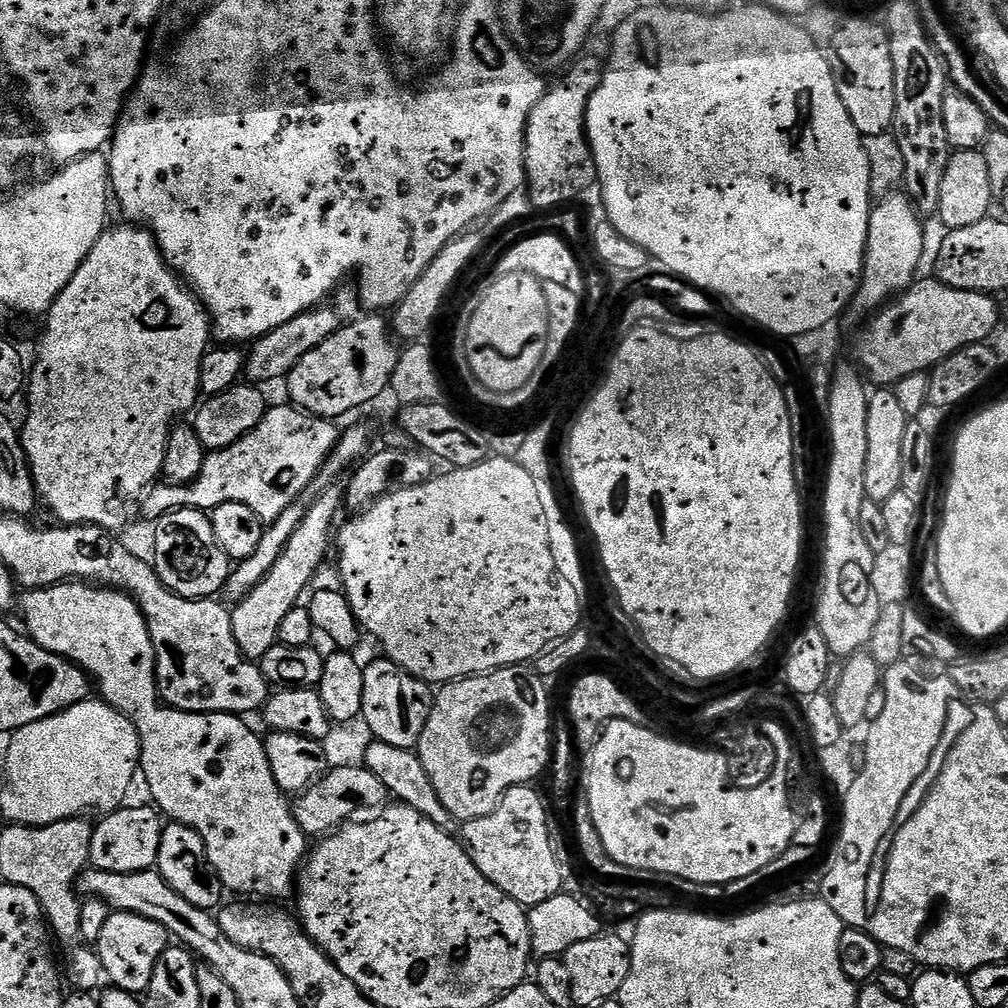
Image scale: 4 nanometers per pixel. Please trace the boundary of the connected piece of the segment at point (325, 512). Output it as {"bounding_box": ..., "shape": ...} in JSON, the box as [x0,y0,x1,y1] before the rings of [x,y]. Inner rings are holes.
{"bounding_box":[231,485,344,662],"shape":[[[328,485],[319,493],[262,582],[231,609],[231,630],[234,632],[237,651],[245,659],[258,662],[277,643],[277,630],[282,619],[292,608],[297,607],[298,598],[303,590],[305,593],[315,572],[325,561],[326,550],[330,548],[330,524],[343,504],[344,490],[341,485]]]}

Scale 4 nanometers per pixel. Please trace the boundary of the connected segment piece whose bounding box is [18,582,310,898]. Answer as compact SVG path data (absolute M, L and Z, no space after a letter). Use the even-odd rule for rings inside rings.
M65 582L63 584L54 584L50 588L34 588L25 591L23 595L24 597L21 600L19 597L18 600L18 612L20 608L21 614L24 615L25 626L23 625L23 627L26 629L27 635L31 636L32 641L38 646L42 646L59 656L65 656L67 660L71 660L73 664L83 668L94 681L95 687L96 684L100 687L99 699L116 709L117 712L122 713L127 720L132 721L136 733L140 736L140 766L138 772L142 780L144 776L144 784L148 787L149 794L152 795L153 801L151 800L151 803L169 821L184 824L200 835L202 842L206 846L210 866L218 874L221 885L227 891L229 888L230 891L237 892L240 895L237 897L240 898L272 898L268 896L288 896L291 892L293 895L294 881L297 879L298 869L306 859L306 853L310 848L310 840L298 826L298 822L292 814L289 797L281 792L278 782L274 782L274 774L270 770L270 758L266 758L261 733L256 733L244 721L247 719L230 712L180 712L176 708L161 706L158 703L156 655L154 654L152 639L148 633L148 623L144 621L144 616L140 613L140 607L135 604L127 592L123 590L101 590L99 587L87 582Z

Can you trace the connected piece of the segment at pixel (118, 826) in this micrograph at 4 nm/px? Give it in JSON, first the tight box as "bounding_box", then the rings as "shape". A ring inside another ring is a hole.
{"bounding_box":[90,806,165,872],"shape":[[[121,806],[107,813],[93,830],[90,864],[107,872],[147,872],[156,868],[158,850],[162,846],[165,821],[155,807],[128,808]]]}

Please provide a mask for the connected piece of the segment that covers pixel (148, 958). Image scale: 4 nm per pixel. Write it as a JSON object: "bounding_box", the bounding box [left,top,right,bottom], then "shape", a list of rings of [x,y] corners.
{"bounding_box":[94,912,168,994],"shape":[[[112,912],[106,926],[102,926],[102,934],[96,939],[94,951],[100,957],[103,975],[111,987],[143,994],[150,986],[150,978],[154,978],[154,966],[158,958],[168,947],[168,931],[158,926],[158,922],[150,922],[150,918],[129,912]]]}

